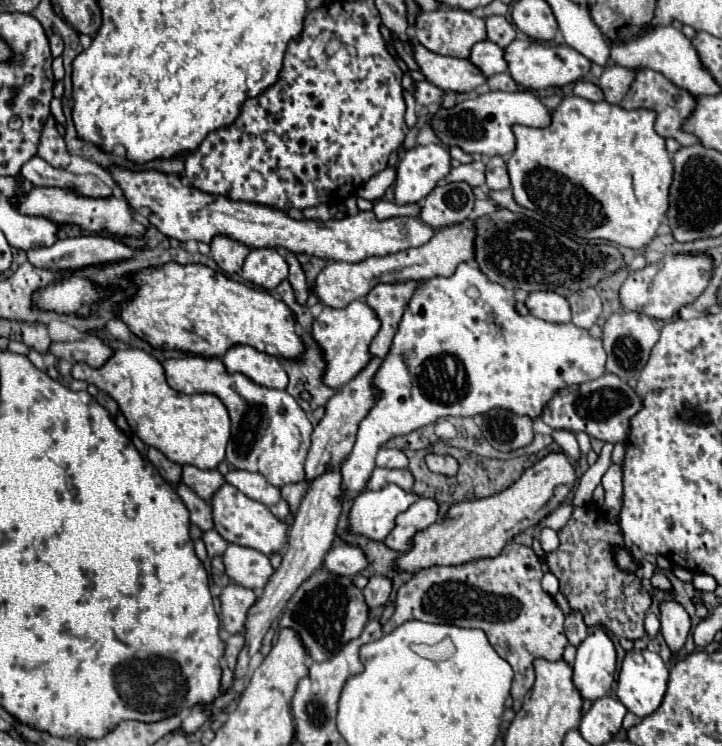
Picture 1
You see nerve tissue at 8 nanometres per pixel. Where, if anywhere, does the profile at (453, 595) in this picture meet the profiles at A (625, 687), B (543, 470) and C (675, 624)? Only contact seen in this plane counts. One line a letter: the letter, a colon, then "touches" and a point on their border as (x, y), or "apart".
A: apart
B: touches (463, 563)
C: apart

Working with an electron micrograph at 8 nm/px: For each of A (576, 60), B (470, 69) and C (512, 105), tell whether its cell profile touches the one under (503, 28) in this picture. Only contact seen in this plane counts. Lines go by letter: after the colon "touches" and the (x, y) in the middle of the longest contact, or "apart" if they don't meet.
A: touches (511, 41)
B: apart
C: apart

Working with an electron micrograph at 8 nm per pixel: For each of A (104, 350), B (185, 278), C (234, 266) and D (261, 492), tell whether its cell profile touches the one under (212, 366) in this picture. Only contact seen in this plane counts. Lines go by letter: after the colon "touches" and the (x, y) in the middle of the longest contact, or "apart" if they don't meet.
A: apart
B: touches (204, 356)
C: apart
D: touches (258, 473)

